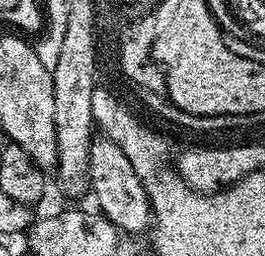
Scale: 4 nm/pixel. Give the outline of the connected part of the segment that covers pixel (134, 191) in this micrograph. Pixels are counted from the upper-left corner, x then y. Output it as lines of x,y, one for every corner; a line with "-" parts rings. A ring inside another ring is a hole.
107,134
93,135
88,163
88,182
90,196
96,199
95,207
117,230
124,234
149,231
152,207
144,189
144,182
138,178
138,174
134,174
134,166
130,166
130,158
122,154
118,142
114,142

